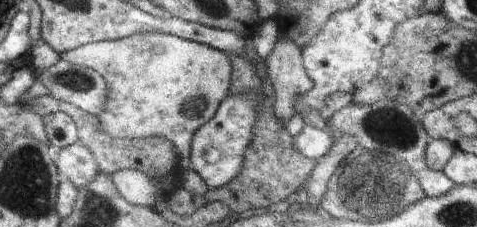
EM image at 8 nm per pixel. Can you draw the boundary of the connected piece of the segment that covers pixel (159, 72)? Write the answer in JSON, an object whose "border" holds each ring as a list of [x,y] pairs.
{"border":[[[156,31],[134,33],[116,40],[83,44],[65,53],[63,59],[76,66],[94,69],[105,80],[106,102],[100,115],[96,115],[97,119],[100,119],[99,129],[102,132],[116,138],[157,136],[158,138],[167,138],[167,141],[173,144],[178,168],[166,182],[158,182],[150,178],[144,171],[137,169],[127,168],[116,171],[112,175],[113,183],[123,199],[136,206],[153,208],[159,196],[169,197],[174,191],[183,188],[182,183],[186,173],[191,170],[190,149],[194,133],[216,114],[219,104],[230,93],[230,86],[233,83],[230,57],[214,47],[184,40],[170,33]]]}

